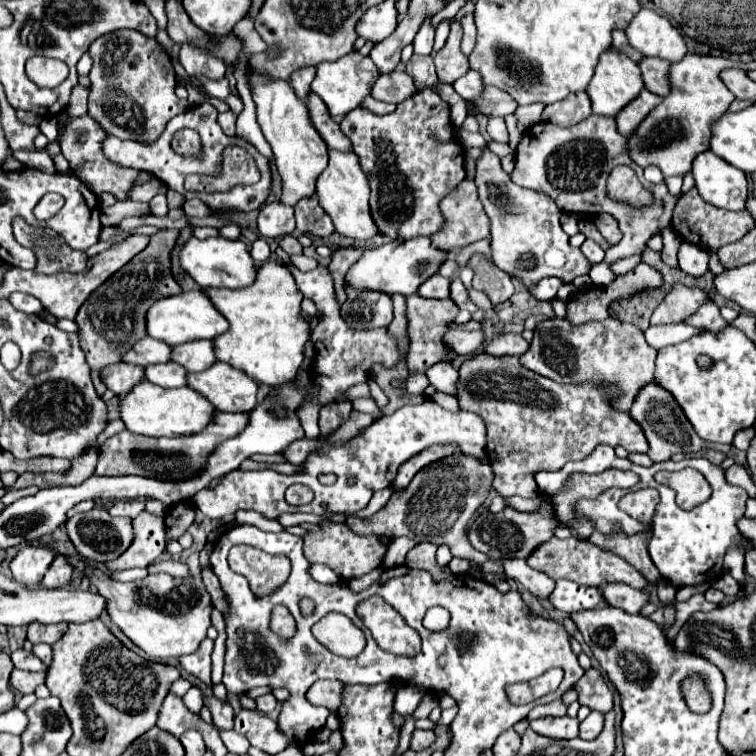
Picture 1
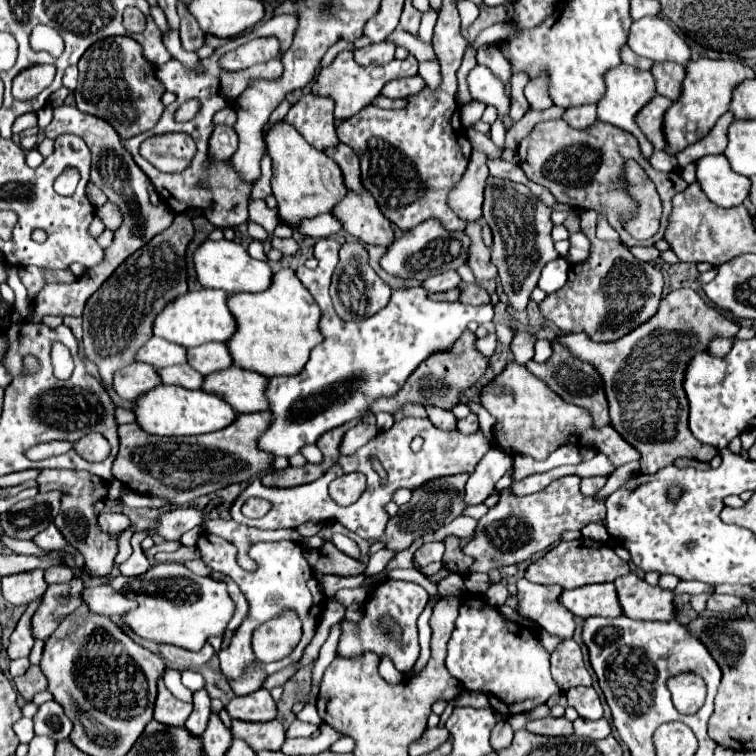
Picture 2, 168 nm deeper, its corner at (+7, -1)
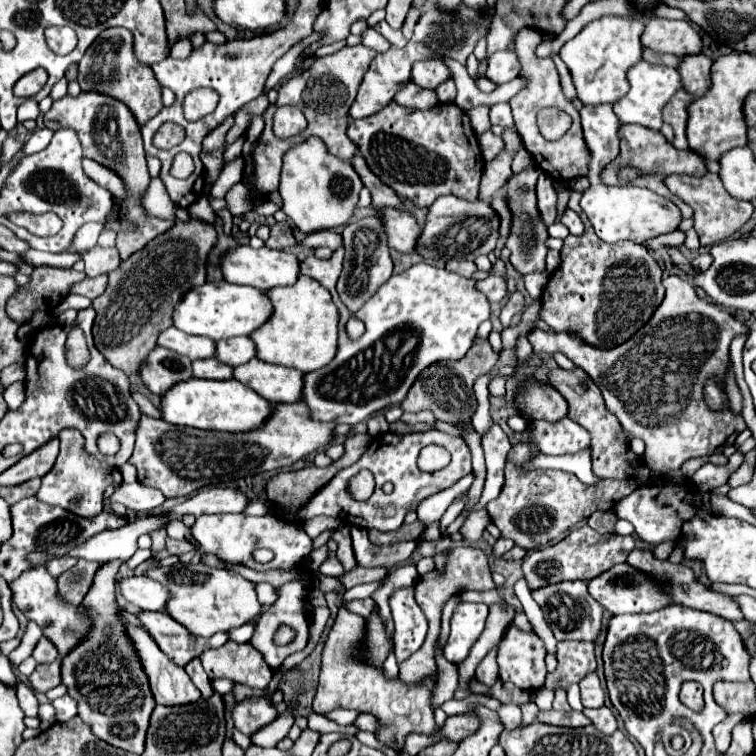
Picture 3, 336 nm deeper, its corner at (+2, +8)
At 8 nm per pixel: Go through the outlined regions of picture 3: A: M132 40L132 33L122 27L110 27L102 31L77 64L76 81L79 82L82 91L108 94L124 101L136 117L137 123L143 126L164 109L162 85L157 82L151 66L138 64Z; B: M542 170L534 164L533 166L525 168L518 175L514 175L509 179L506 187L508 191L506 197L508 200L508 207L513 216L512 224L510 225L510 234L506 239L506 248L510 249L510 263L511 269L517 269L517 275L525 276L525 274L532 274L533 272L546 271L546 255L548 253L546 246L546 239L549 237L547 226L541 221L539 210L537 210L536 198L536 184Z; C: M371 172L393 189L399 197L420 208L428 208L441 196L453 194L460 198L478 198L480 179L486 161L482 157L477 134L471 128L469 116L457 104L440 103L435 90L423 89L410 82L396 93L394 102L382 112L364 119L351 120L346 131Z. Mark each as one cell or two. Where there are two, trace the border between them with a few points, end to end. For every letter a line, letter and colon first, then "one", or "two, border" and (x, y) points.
A: one
B: one
C: two, border (393, 102), (415, 109), (430, 108), (439, 103)

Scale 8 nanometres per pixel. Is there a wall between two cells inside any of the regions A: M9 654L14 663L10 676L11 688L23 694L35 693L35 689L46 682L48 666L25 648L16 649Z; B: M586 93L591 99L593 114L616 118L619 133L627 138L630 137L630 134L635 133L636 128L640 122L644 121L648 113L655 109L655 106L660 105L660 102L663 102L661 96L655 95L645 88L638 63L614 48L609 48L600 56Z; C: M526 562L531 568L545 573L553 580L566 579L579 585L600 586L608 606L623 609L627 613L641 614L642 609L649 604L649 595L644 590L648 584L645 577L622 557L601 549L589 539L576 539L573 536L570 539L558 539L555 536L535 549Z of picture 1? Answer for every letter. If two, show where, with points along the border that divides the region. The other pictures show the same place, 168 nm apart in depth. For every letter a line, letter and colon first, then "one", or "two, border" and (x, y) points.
A: two, border (14, 668), (30, 671), (45, 671)
B: two, border (646, 88), (627, 104), (616, 117)
C: two, border (600, 586), (605, 582), (624, 582), (643, 590)

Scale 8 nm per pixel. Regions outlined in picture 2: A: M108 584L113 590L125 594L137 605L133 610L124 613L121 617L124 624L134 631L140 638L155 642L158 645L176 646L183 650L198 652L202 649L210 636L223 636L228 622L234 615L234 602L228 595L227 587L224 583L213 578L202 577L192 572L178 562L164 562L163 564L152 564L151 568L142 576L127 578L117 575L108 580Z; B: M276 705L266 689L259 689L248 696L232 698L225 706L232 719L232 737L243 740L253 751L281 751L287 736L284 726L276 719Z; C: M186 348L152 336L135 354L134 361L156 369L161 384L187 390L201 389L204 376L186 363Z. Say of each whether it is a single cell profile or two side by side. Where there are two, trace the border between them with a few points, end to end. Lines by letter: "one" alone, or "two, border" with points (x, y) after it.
A: one
B: two, border (232, 719), (234, 717), (247, 721), (275, 719)
C: two, border (185, 363), (176, 363), (156, 369)

